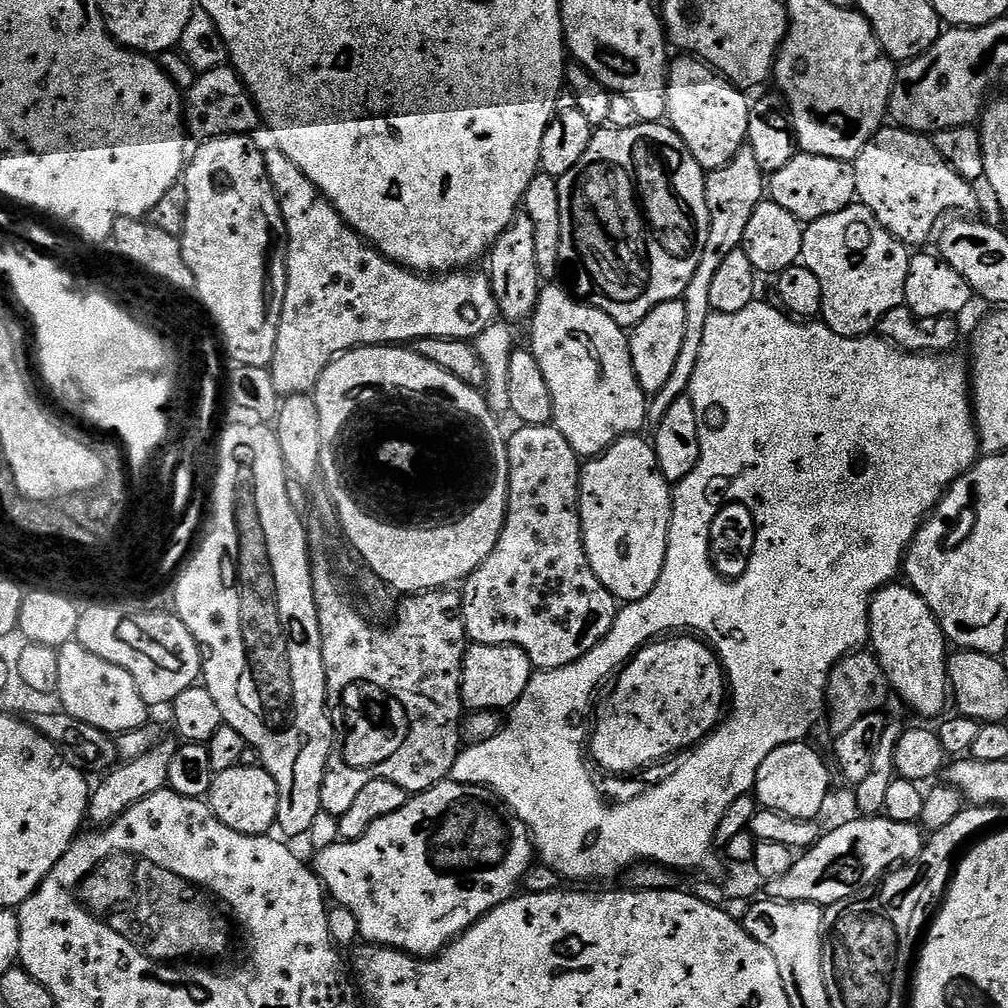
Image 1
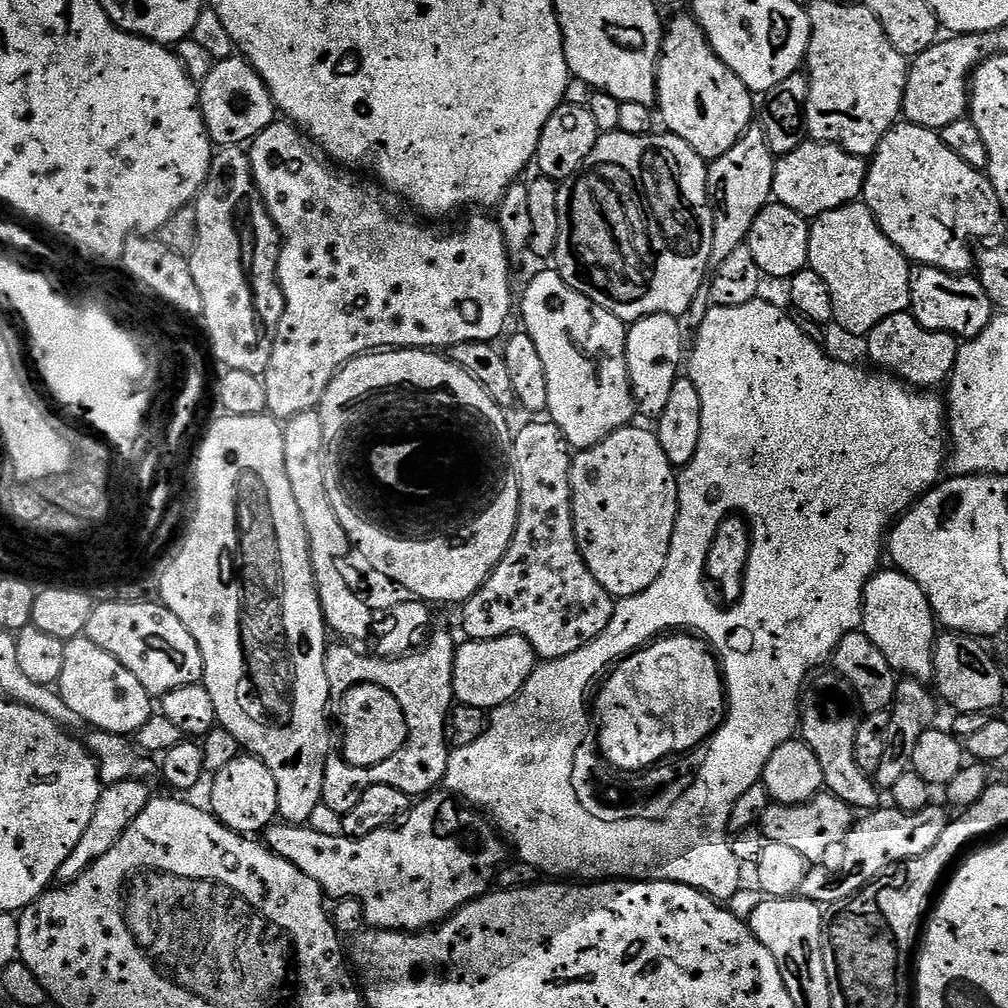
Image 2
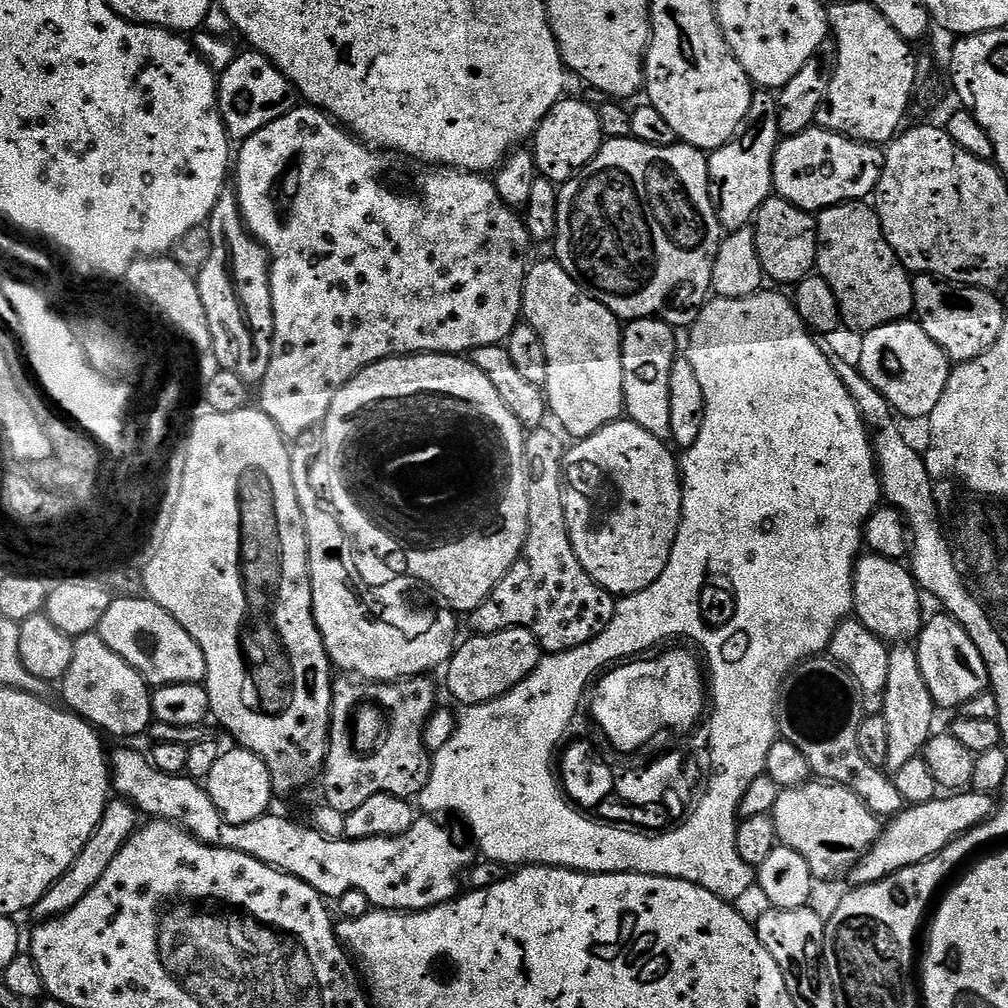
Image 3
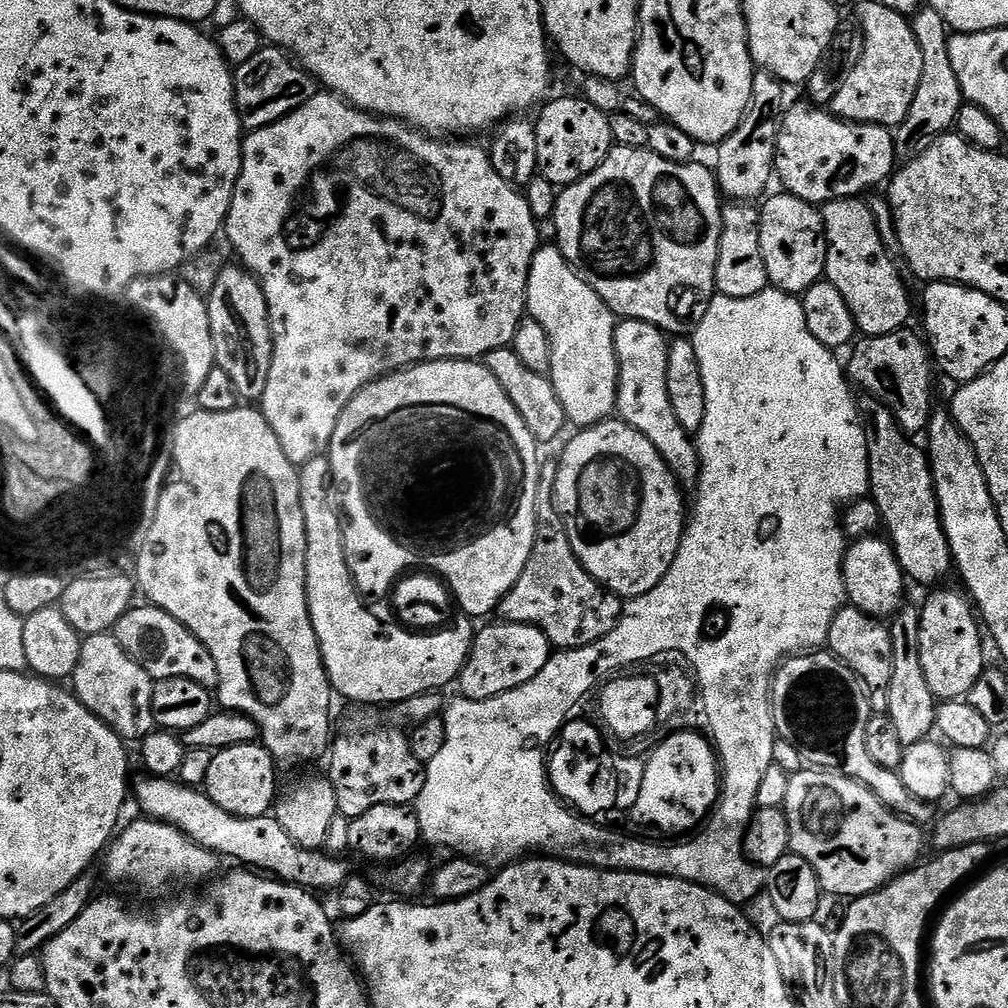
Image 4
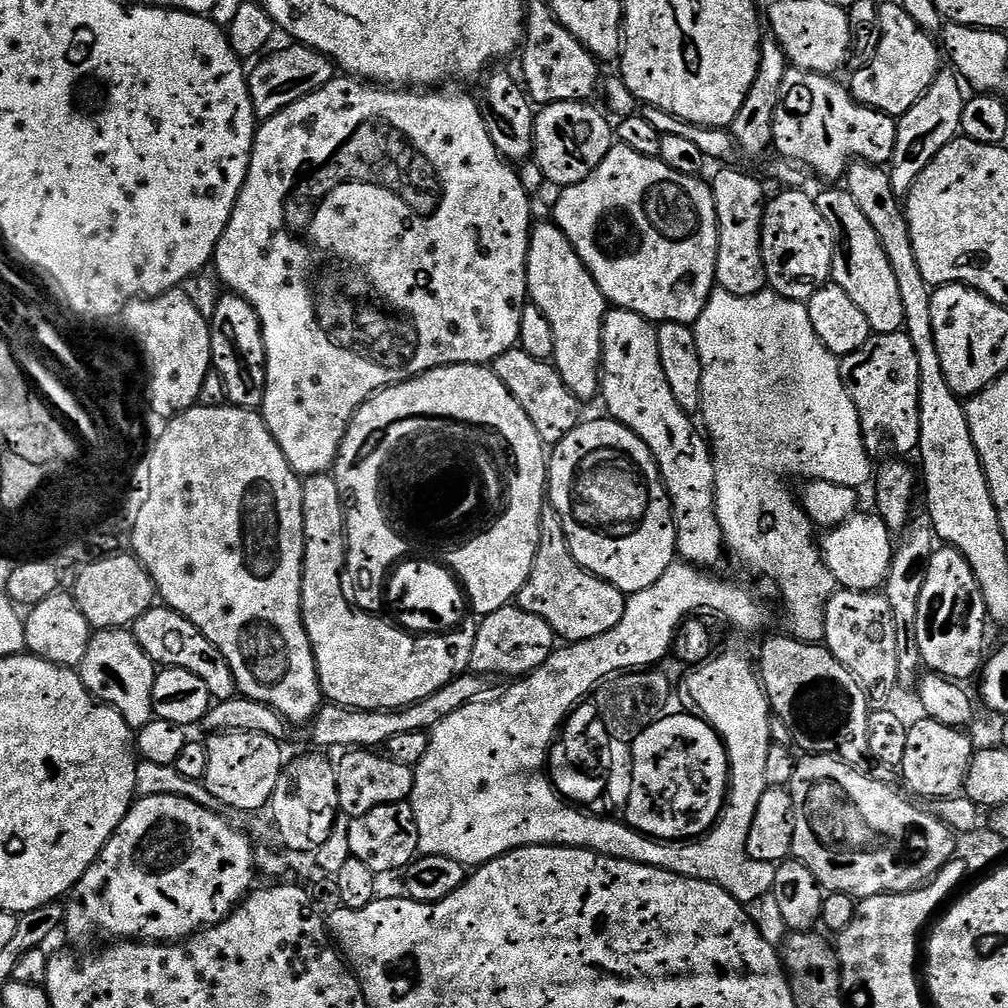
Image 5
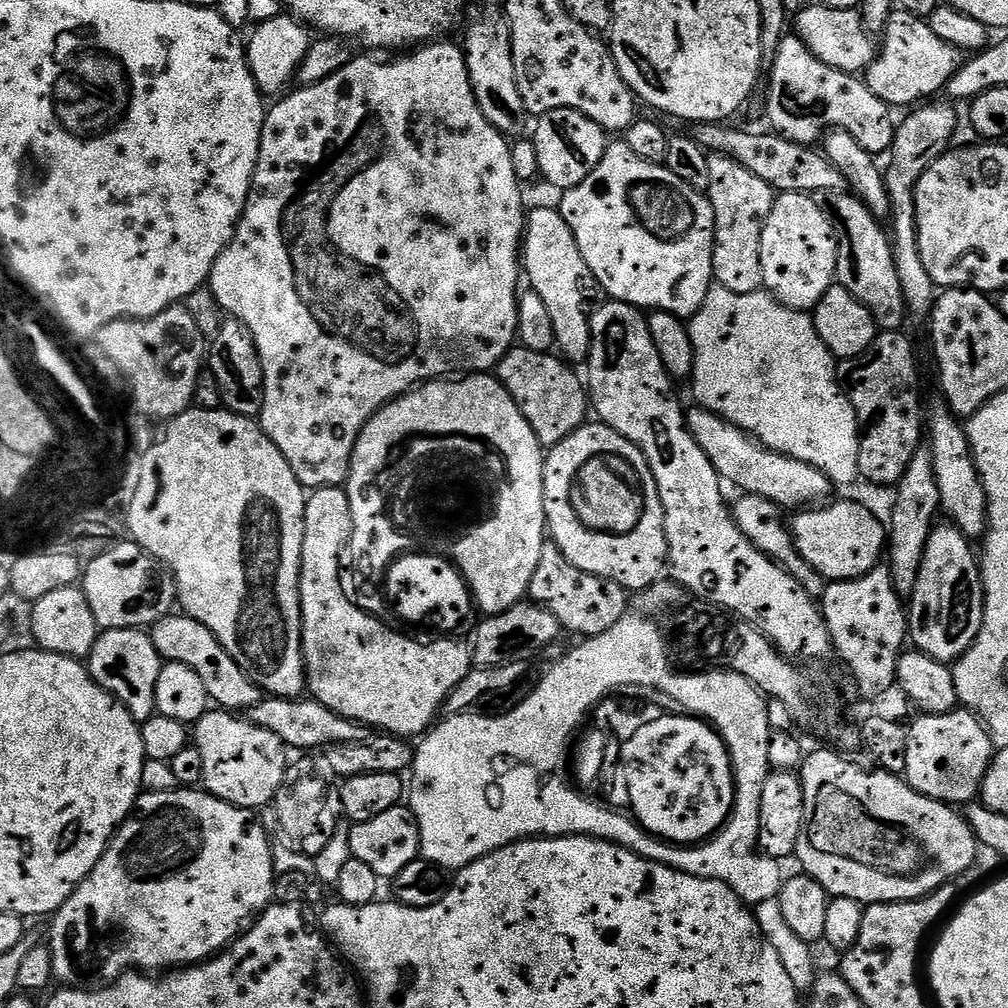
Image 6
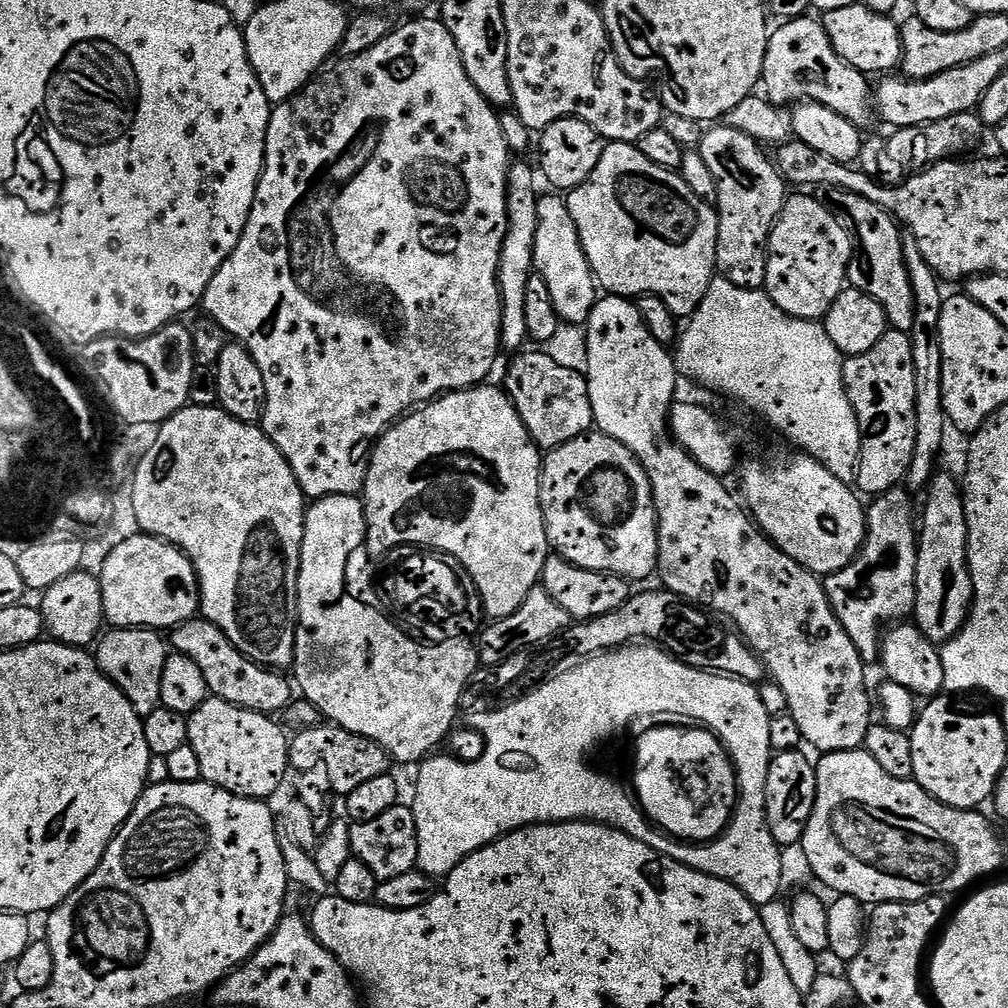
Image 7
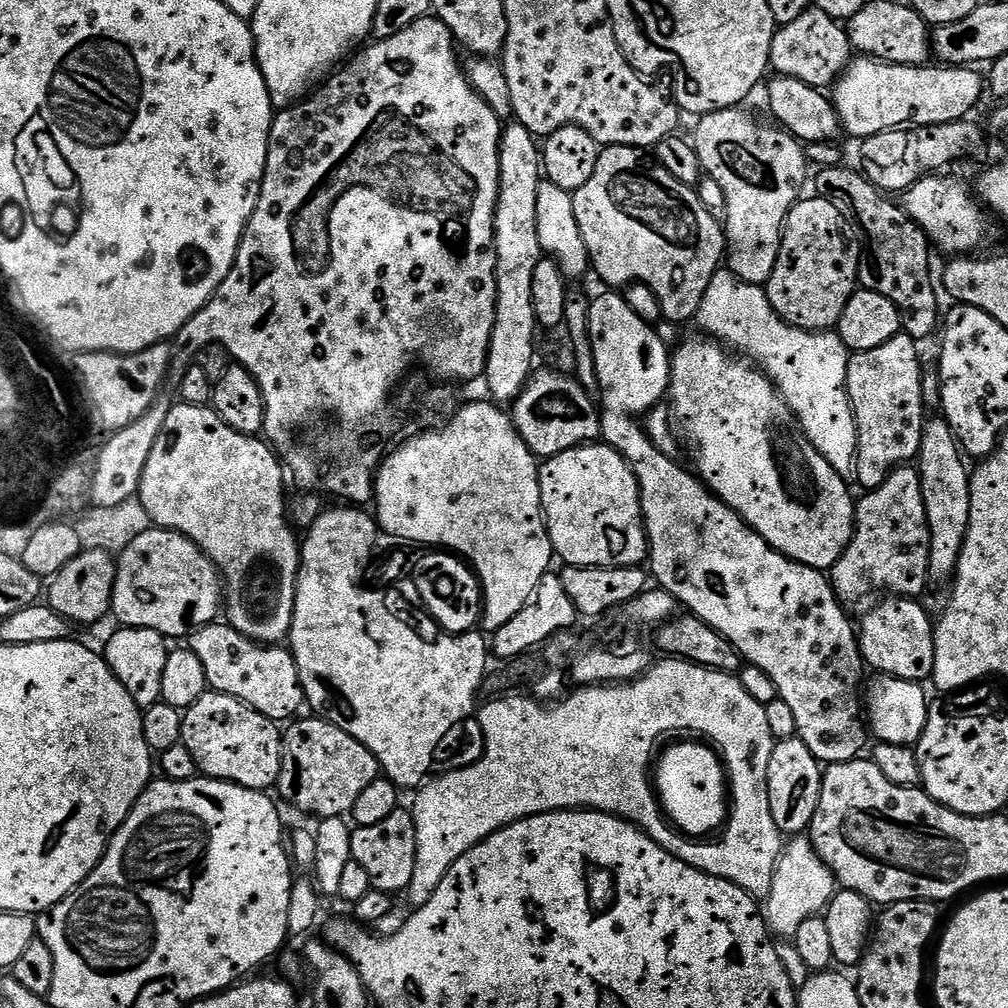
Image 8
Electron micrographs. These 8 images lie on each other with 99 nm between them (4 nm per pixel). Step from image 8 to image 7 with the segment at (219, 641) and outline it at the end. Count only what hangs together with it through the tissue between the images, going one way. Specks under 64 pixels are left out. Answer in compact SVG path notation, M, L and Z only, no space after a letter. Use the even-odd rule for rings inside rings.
M193 618L184 624L177 624L170 632L170 648L175 655L190 658L190 662L198 665L202 675L206 677L209 693L217 700L225 700L239 708L249 708L265 714L280 714L292 703L294 688L287 675L271 668L263 668L256 664L218 626L203 618Z

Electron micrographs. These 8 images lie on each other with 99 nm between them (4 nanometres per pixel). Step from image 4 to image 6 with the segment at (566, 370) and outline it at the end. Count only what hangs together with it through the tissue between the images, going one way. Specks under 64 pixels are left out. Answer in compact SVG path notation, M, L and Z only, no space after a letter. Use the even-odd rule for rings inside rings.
M555 207L536 208L533 212L531 209L527 213L522 241L522 272L527 283L528 280L532 283L529 284L531 291L542 297L542 303L554 321L559 355L573 365L583 365L592 349L590 313L598 285L590 266L586 266L586 258L582 258L582 250L578 250L578 242L574 242L570 226L566 226L562 214Z

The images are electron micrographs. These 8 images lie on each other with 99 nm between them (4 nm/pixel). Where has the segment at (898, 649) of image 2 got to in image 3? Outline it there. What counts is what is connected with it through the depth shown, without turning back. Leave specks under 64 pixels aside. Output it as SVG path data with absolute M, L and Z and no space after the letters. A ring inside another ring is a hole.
M864 554L856 561L856 573L852 576L852 603L855 619L866 626L875 636L885 642L912 642L920 635L926 623L926 616L920 613L921 589L912 577L911 571L901 561L891 560L885 556Z

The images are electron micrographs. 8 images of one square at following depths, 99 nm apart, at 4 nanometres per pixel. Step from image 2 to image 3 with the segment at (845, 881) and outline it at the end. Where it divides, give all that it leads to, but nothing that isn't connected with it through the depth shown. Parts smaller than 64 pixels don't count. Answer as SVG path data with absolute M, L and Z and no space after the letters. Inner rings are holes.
M960 790L955 794L941 795L930 802L905 807L903 812L899 812L887 821L874 847L852 869L851 883L856 886L873 884L885 880L906 866L914 866L918 862L928 860L983 820L989 820L993 811L993 797L987 792L975 790Z

